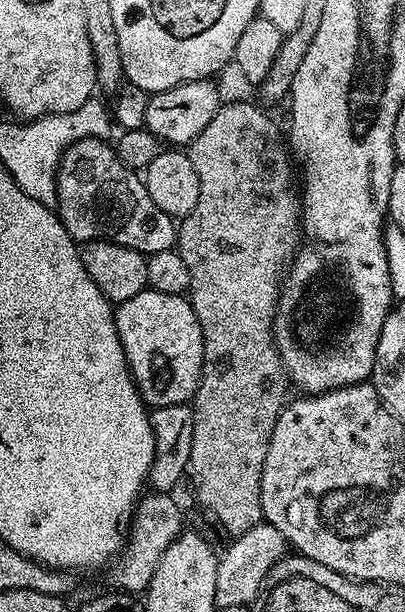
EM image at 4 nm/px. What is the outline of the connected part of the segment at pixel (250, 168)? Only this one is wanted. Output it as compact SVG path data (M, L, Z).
M252 101L241 103L225 103L217 109L214 117L210 117L210 125L194 137L194 141L187 144L186 154L198 173L200 188L198 189L198 205L190 209L188 215L183 216L178 223L175 250L180 252L182 261L190 269L190 285L187 294L194 313L198 317L198 325L202 329L204 338L204 364L200 370L200 384L196 395L190 400L192 416L194 417L194 437L190 441L190 461L186 472L187 482L192 482L192 491L196 499L212 514L212 519L228 534L235 537L254 529L264 519L260 490L262 489L262 465L266 457L266 449L270 445L270 437L274 433L274 425L278 421L280 411L286 406L284 394L290 388L290 380L284 371L280 354L276 348L276 341L272 337L272 322L276 316L276 302L280 300L282 286L282 269L287 268L295 259L302 242L302 199L298 194L298 183L292 180L294 159L290 154L289 144L279 127L260 107L255 107Z

